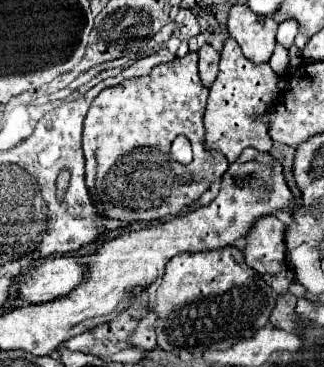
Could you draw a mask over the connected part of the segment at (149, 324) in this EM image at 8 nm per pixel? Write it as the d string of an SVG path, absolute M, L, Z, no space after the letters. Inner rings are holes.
M147 315L145 319L139 321L139 325L135 327L135 331L129 335L129 345L139 349L139 351L151 351L157 347L155 343L155 323L157 323L157 315Z

